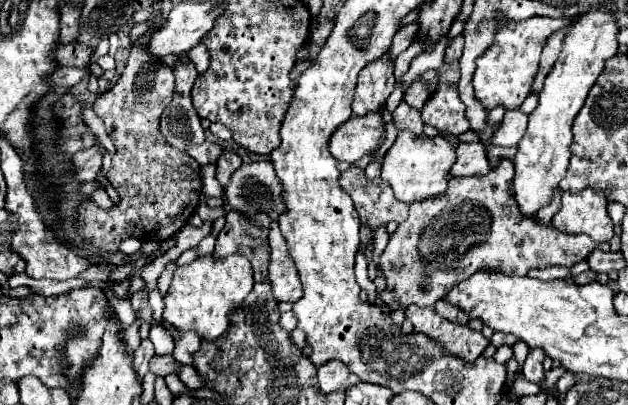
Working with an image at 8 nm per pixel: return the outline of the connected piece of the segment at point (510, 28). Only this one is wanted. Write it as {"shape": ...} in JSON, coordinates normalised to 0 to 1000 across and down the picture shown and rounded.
{"shape":[[[844,42],[834,52],[796,52],[796,72],[787,91],[787,111],[758,146],[755,180],[755,220],[758,240],[780,274],[790,259],[803,259],[806,269],[825,269],[844,230],[850,185],[857,175],[857,146],[869,96],[904,62],[901,47],[876,47],[876,42]]]}

